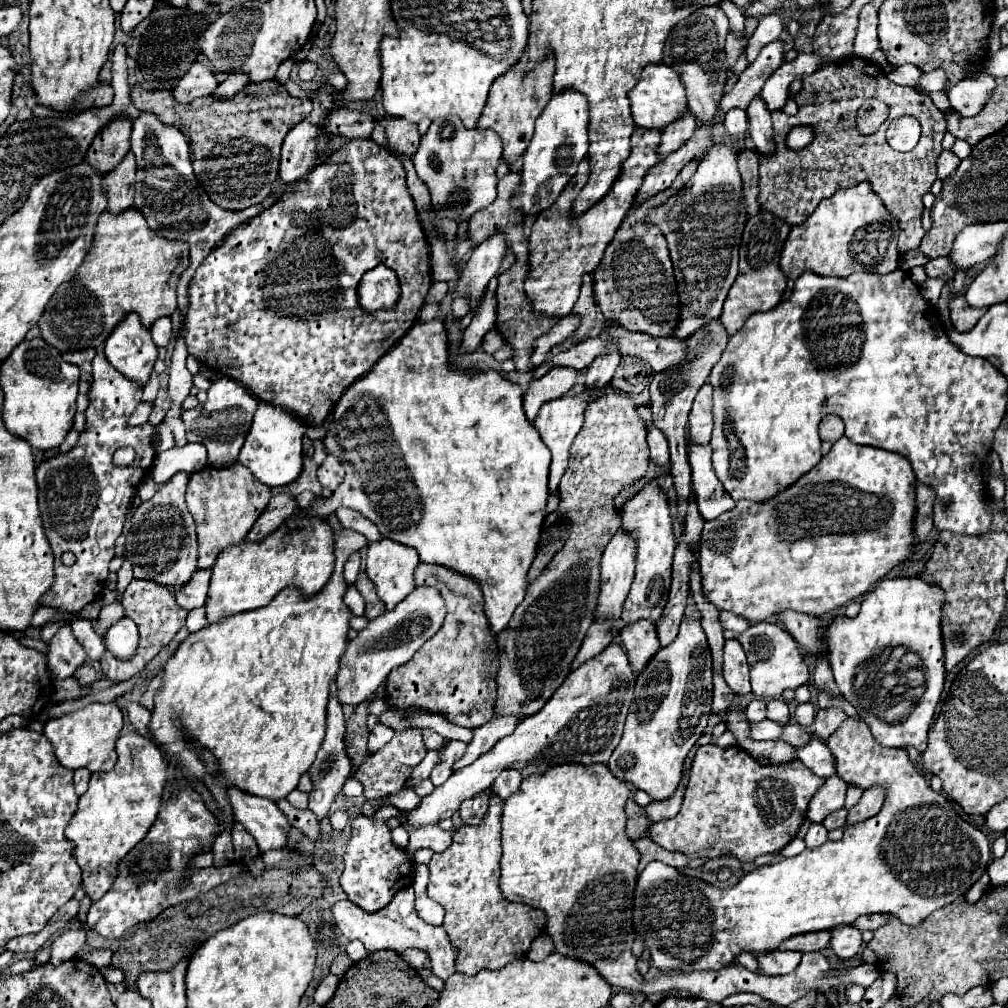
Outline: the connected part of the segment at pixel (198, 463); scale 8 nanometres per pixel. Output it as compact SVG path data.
M187 442L183 448L171 448L157 454L153 464L153 476L157 484L169 480L175 472L195 472L207 466L206 448L199 442Z

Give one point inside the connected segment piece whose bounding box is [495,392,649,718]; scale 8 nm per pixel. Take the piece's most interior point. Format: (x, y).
(610, 453)

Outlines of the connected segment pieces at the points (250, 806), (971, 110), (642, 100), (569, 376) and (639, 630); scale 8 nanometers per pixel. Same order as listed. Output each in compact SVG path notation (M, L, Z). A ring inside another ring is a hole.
M231 788L227 794L237 822L257 840L261 852L287 848L291 824L273 800L251 796L237 788Z
M977 74L973 78L961 80L949 90L949 102L953 110L961 116L975 116L989 100L991 90L997 88L997 80L987 74Z
M651 64L651 66L643 68L639 82L629 92L629 100L631 100L635 124L639 128L663 130L667 124L679 120L679 116L683 116L689 110L687 108L687 94L685 94L683 82L679 80L679 74L665 64Z
M551 368L543 378L535 380L523 394L523 408L525 408L527 420L529 422L535 420L541 404L545 404L553 398L565 396L567 390L571 390L571 386L575 384L575 380L579 376L581 376L581 372L573 370L573 368Z
M639 620L635 624L629 624L619 634L621 644L629 656L631 670L639 676L639 672L645 668L647 660L655 656L655 652L661 648L655 632L655 624L649 620Z

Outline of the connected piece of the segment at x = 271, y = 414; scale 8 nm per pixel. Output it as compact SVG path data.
M259 402L251 430L239 452L239 462L247 466L259 482L267 486L291 484L299 478L303 470L301 438L305 436L305 430L307 426L293 412L287 412L285 408L275 408L273 404L267 402Z

